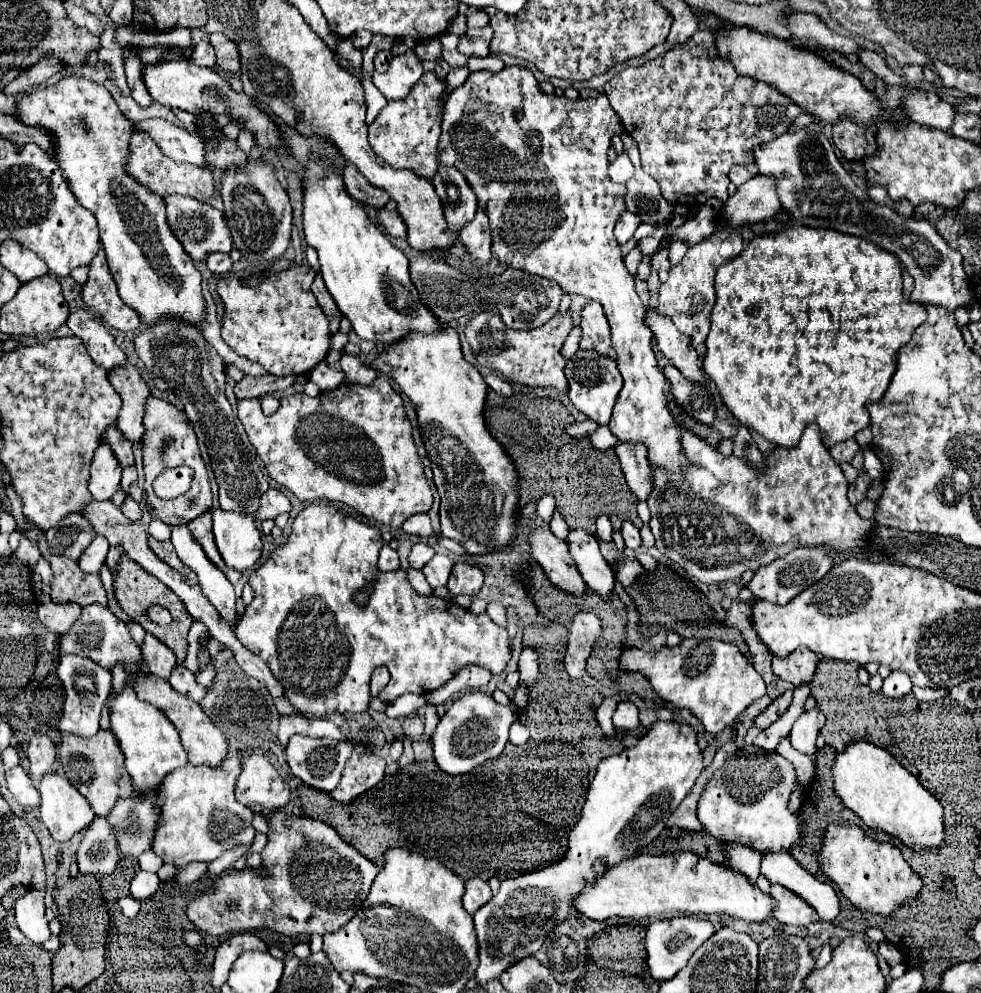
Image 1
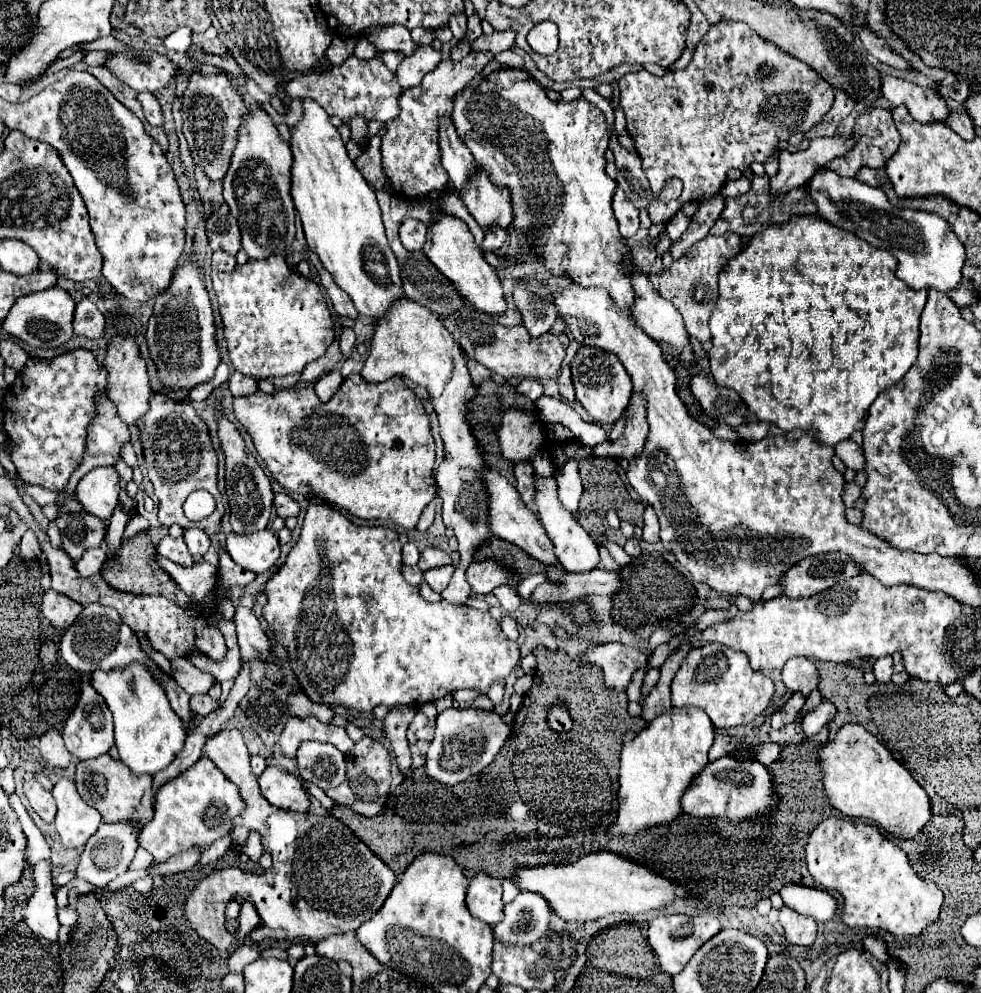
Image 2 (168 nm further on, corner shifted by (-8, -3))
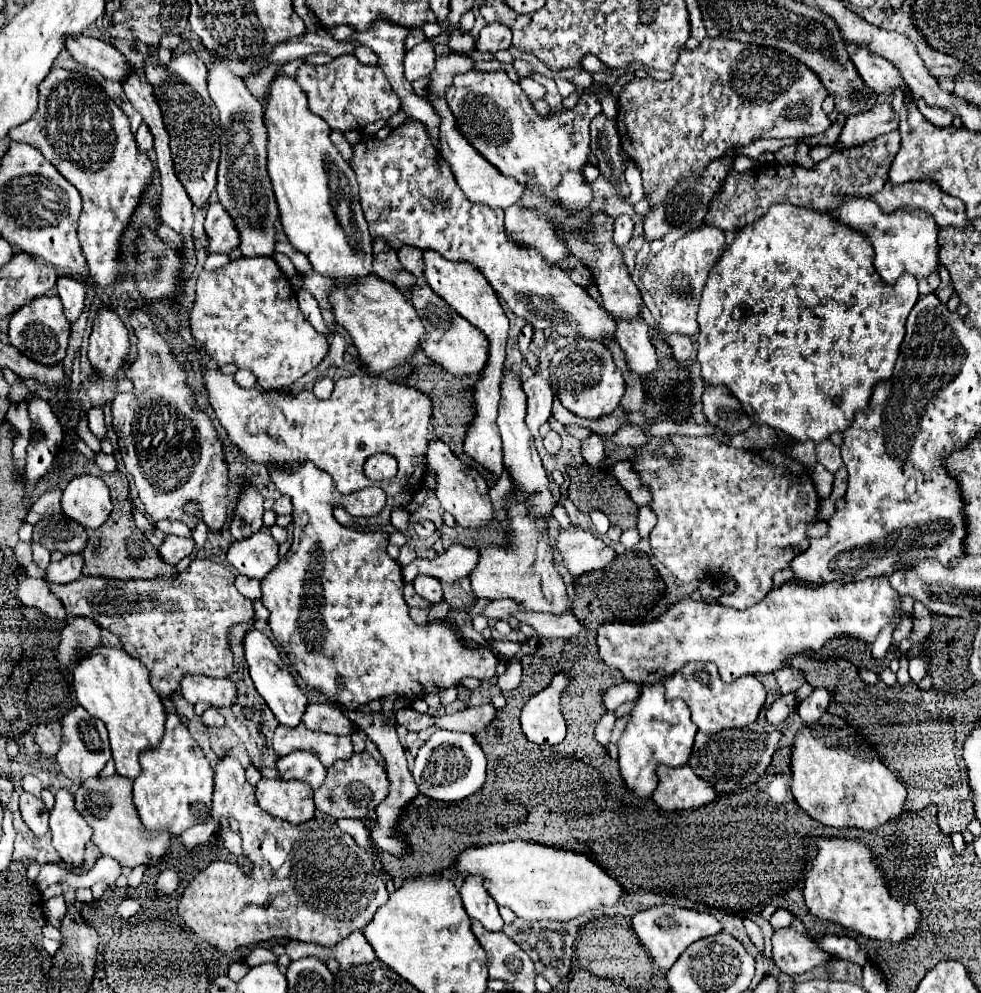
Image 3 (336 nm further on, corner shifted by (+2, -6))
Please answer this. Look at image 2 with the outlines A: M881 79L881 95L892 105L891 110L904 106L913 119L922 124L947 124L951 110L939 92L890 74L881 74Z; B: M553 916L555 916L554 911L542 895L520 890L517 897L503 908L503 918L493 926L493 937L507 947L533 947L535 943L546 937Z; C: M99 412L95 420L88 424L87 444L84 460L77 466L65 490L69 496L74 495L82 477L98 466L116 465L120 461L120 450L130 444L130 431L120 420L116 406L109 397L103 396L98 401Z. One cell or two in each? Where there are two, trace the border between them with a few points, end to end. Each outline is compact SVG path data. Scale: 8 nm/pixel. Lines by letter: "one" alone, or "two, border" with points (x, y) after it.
A: one
B: one
C: one

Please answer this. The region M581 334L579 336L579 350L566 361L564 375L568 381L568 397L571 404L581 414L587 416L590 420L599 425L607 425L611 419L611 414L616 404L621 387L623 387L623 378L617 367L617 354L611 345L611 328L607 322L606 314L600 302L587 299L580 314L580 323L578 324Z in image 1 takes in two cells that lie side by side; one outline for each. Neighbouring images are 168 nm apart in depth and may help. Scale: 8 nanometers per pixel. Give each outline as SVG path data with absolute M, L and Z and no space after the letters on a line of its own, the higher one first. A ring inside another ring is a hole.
M587 299L578 326L581 331L579 349L595 350L602 356L617 360L617 354L611 345L611 328L600 302Z
M579 349L567 359L564 375L568 381L568 397L574 408L599 425L609 424L614 405L623 387L623 378L617 362L595 350Z

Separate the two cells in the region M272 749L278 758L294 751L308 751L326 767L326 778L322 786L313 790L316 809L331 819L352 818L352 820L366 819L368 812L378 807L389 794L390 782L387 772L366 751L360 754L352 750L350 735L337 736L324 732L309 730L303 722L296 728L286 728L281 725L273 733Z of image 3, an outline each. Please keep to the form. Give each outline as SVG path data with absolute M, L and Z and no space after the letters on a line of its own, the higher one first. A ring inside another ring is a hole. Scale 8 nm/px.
M303 722L296 728L286 728L281 725L273 733L272 749L278 758L294 751L308 751L317 760L329 768L337 760L347 760L354 755L350 735L337 736L324 732L309 730Z
M366 751L354 753L347 760L337 760L326 769L326 778L322 786L313 790L316 809L331 819L352 818L352 820L366 819L368 812L378 807L389 794L390 782L387 772Z

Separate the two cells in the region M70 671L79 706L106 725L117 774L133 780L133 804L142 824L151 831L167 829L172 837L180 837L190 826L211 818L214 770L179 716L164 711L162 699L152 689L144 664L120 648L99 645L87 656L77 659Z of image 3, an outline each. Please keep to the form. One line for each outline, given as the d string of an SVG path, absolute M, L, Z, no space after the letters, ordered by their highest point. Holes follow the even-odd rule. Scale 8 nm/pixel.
M99 645L77 659L70 671L79 706L106 725L117 774L135 780L141 771L140 753L162 741L167 715L160 695L152 689L148 669L120 648Z
M166 715L162 741L141 752L141 771L133 780L133 804L144 826L151 831L167 829L180 837L190 826L211 818L214 782L210 762L179 716Z

